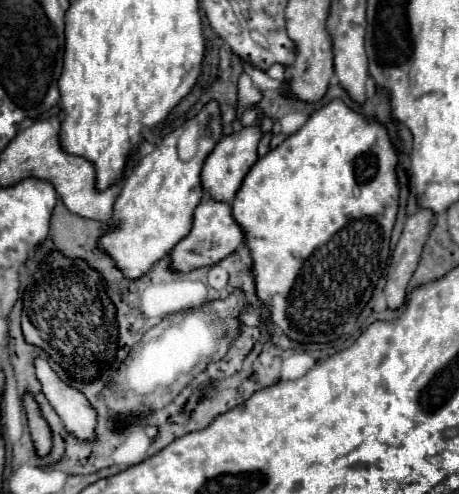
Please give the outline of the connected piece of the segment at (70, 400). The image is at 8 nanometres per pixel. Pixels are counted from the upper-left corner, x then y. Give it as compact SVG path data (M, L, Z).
M36 359L36 375L48 401L54 405L62 423L66 425L66 431L78 441L96 441L98 421L96 409L90 405L90 401L80 391L70 387L64 379L60 379L44 359Z

